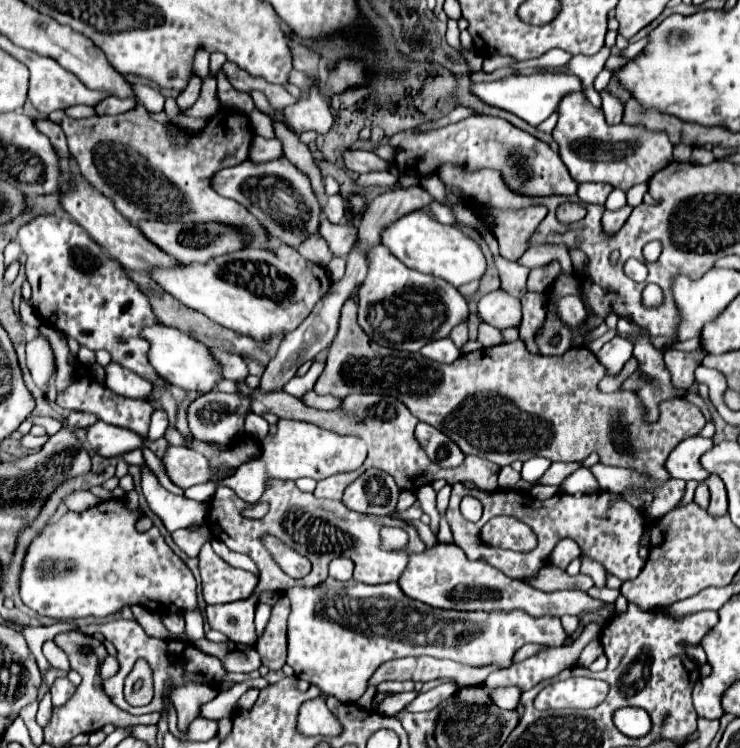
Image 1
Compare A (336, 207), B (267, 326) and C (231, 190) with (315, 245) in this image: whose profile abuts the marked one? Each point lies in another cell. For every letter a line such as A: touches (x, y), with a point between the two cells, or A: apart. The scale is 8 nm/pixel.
A: apart
B: touches (309, 259)
C: touches (307, 239)

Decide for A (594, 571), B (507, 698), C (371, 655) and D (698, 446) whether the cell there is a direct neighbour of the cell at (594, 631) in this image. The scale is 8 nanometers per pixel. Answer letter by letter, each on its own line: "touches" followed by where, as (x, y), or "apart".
A: apart
B: touches (507, 685)
C: touches (555, 646)
D: apart

